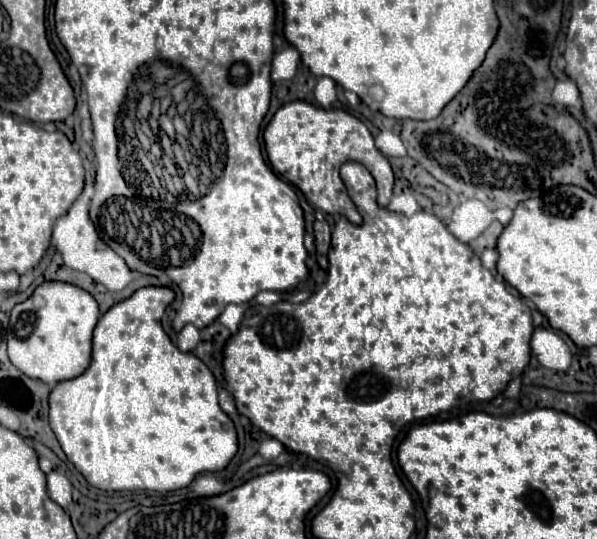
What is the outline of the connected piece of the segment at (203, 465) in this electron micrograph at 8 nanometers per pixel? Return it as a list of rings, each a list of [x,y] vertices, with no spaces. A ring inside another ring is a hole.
[[[143,287],[143,289],[137,289],[129,299],[113,305],[105,315],[101,315],[101,319],[99,319],[99,323],[93,331],[93,361],[91,361],[89,369],[83,375],[75,377],[75,379],[57,383],[57,387],[51,391],[51,397],[49,397],[49,423],[51,423],[51,429],[57,437],[57,441],[61,443],[67,459],[87,479],[87,483],[97,487],[97,489],[103,489],[103,491],[137,491],[137,489],[141,489],[141,491],[161,491],[161,493],[183,489],[201,473],[215,473],[215,471],[225,469],[229,465],[229,461],[235,457],[237,449],[239,449],[239,441],[235,427],[233,427],[233,421],[219,407],[217,383],[215,383],[213,373],[195,355],[181,353],[171,343],[171,339],[167,337],[167,333],[163,331],[163,327],[159,323],[167,303],[171,303],[173,299],[175,299],[175,293],[167,287]]]

